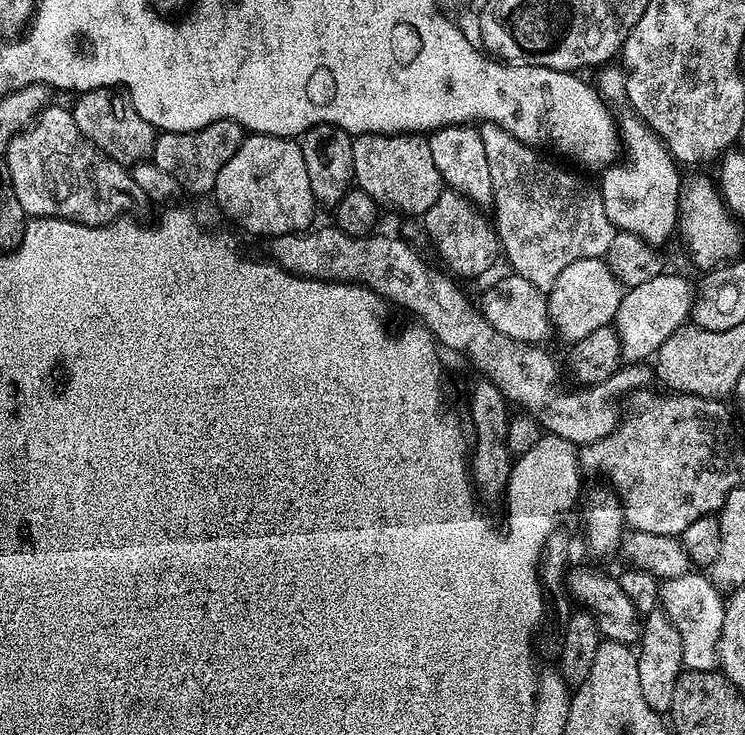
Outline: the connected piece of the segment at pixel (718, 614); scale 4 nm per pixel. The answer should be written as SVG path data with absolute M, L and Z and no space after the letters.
M688 571L684 576L664 580L660 585L659 607L665 616L670 618L670 622L682 634L682 658L684 668L689 672L710 672L717 667L718 653L716 647L722 634L722 622L724 621L725 597L720 589L715 588L711 579L707 575L697 574L695 571Z

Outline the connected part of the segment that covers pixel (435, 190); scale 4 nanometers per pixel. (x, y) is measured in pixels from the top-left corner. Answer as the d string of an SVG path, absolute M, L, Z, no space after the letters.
M368 132L352 141L355 187L370 194L381 209L393 208L404 216L423 217L434 202L438 202L442 181L434 158L430 158L430 146L420 134L386 136L382 132Z

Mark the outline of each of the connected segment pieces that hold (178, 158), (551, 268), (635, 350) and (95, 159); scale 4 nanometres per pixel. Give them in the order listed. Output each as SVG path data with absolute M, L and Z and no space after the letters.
M219 120L193 132L160 132L150 160L158 166L158 170L172 172L185 193L192 195L193 192L200 196L203 192L211 193L215 189L218 170L222 170L222 166L226 166L226 162L234 158L245 135L245 128L233 120Z
M484 122L478 131L490 165L490 182L494 182L491 207L496 208L496 237L515 275L547 294L570 262L607 257L617 229L606 218L599 187L591 188L582 177L543 160L535 147L514 138L502 126Z
M661 274L642 282L642 286L627 289L620 297L614 327L620 339L621 357L629 365L648 362L659 347L680 327L689 323L692 315L694 288L680 276Z
M67 107L45 108L24 131L6 145L5 152L8 153L3 153L2 158L10 166L10 182L14 186L14 194L18 194L18 202L25 217L59 216L62 220L72 220L75 224L89 224L90 227L97 228L145 207L144 195L134 183L131 171L125 165L110 159L104 152L98 151L85 138L82 130L78 130L78 122L74 122Z

